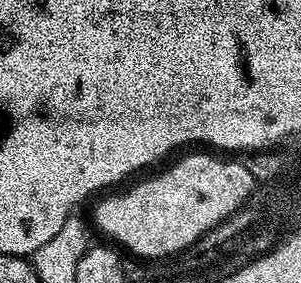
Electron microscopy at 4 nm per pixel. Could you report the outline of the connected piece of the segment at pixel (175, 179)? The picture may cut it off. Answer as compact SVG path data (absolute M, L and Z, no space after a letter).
M187 154L180 162L173 163L168 170L163 170L160 174L129 187L124 194L111 192L103 196L108 198L100 197L98 199L100 202L95 206L95 222L99 225L100 232L108 234L112 238L108 239L118 244L124 251L132 250L133 253L147 258L146 260L166 258L195 244L212 228L244 209L248 205L247 197L253 192L255 194L256 190L255 177L242 161L226 162L225 159L214 158L211 154Z

